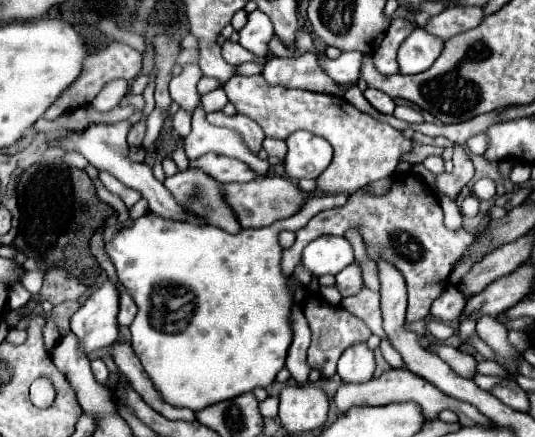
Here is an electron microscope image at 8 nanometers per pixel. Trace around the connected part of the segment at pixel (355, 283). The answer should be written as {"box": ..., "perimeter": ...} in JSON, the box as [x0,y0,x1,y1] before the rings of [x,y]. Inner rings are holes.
{"box":[337,264,363,298],"perimeter":[[[351,264],[351,266],[347,266],[345,270],[341,270],[337,276],[337,290],[341,292],[341,296],[343,298],[347,298],[347,296],[355,296],[359,290],[361,290],[361,286],[363,286],[363,278],[361,278],[361,268],[357,266],[357,264]]]}

